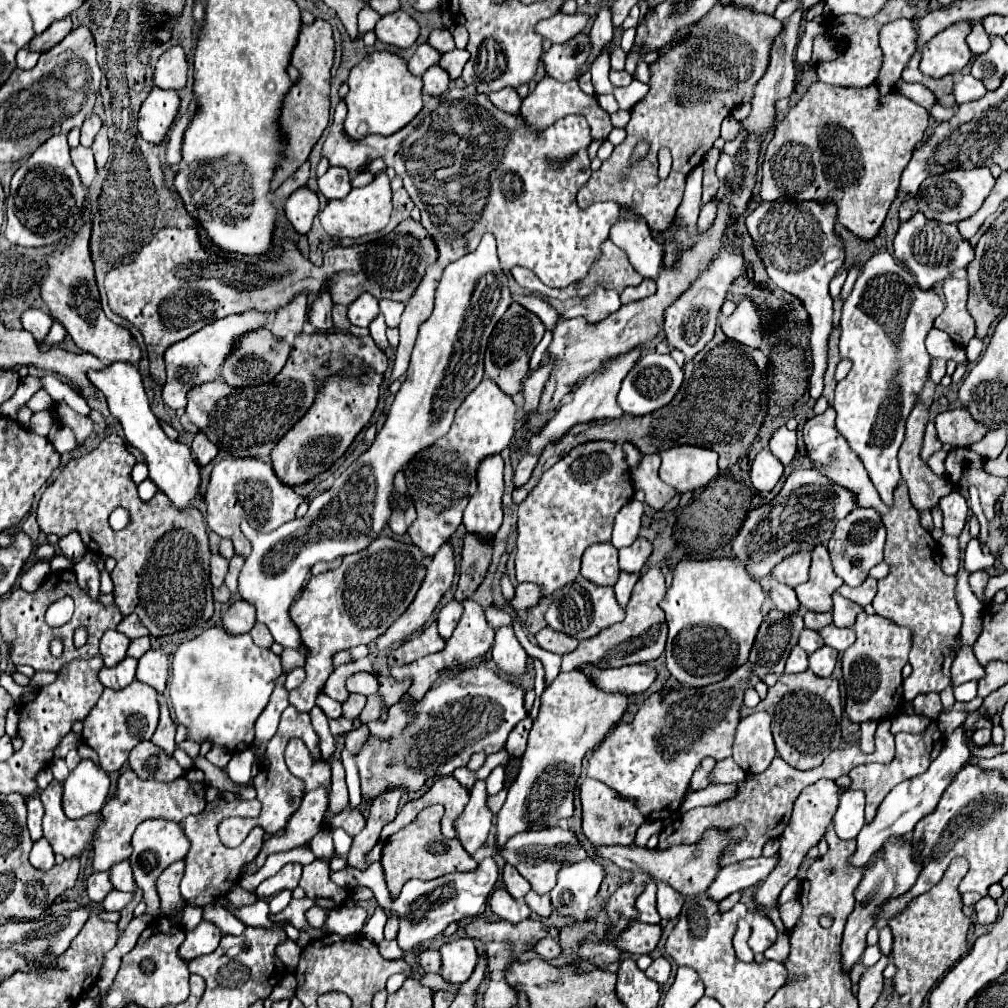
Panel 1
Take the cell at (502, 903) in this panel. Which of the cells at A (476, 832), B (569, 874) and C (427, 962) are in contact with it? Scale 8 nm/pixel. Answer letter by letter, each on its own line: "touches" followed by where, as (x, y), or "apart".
A: apart
B: apart
C: apart

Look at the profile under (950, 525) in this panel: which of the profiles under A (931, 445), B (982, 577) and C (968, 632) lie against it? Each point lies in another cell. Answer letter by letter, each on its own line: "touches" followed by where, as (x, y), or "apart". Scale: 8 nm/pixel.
A: apart
B: apart
C: touches (964, 523)

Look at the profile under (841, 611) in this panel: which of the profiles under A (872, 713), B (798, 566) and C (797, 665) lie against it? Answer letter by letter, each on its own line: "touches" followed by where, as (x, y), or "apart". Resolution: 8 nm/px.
A: touches (855, 619)
B: apart
C: apart

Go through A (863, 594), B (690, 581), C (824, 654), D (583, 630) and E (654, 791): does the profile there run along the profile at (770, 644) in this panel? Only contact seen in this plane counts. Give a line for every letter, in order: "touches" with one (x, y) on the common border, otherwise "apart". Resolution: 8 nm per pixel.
A: apart
B: touches (755, 634)
C: apart
D: apart
E: touches (752, 672)

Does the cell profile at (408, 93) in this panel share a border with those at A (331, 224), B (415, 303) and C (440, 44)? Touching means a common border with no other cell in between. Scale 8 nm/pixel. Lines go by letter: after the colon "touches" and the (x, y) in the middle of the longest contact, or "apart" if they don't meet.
A: apart
B: touches (374, 133)
C: apart

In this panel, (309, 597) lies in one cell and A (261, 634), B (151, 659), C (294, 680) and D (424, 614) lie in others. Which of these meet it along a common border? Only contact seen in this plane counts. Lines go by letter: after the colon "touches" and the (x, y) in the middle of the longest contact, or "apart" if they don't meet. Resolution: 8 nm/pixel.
A: apart
B: apart
C: touches (301, 681)
D: touches (407, 607)

